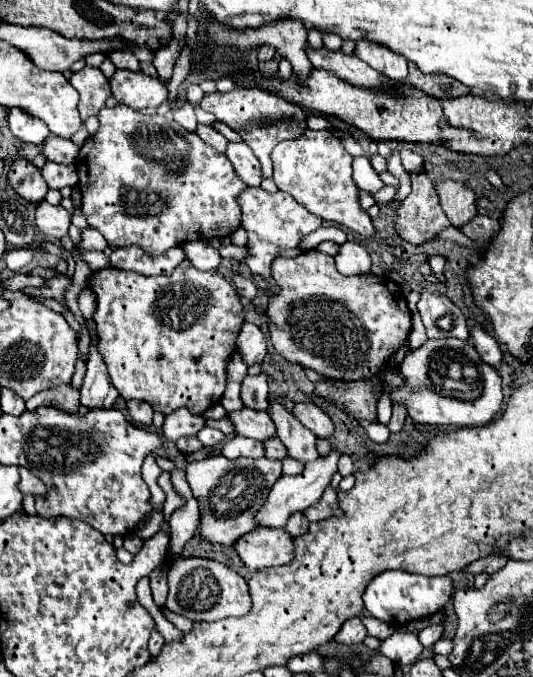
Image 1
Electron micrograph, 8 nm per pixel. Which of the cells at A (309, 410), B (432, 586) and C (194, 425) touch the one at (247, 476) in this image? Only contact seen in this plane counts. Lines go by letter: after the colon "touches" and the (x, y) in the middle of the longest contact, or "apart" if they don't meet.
A: apart
B: apart
C: apart

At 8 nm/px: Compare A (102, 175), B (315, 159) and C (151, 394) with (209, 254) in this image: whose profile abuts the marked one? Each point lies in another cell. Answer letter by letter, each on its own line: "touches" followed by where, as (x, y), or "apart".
A: touches (192, 240)
B: apart
C: touches (199, 268)

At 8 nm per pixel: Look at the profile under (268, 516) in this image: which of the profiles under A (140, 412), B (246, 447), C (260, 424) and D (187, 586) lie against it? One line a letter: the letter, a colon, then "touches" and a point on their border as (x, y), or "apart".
A: apart
B: apart
C: apart
D: apart

